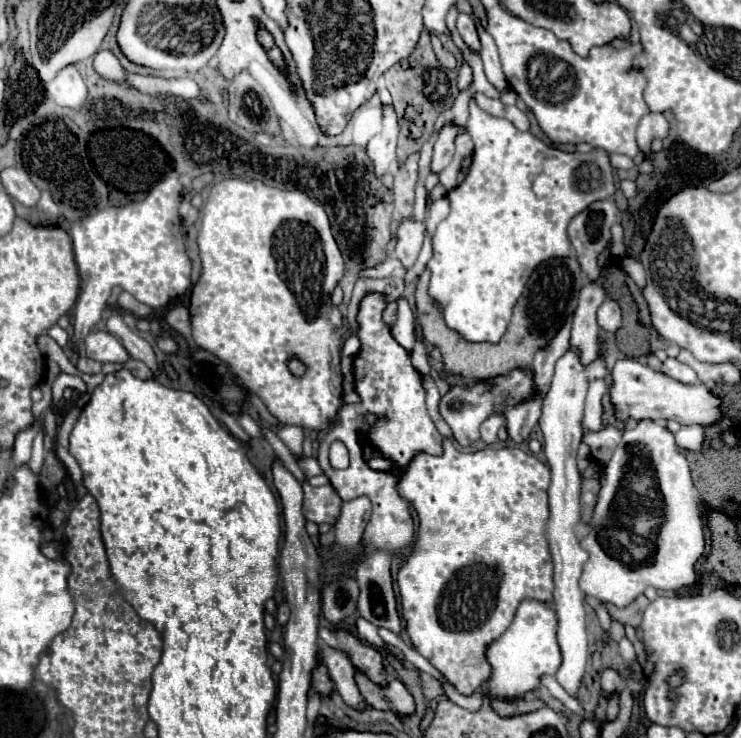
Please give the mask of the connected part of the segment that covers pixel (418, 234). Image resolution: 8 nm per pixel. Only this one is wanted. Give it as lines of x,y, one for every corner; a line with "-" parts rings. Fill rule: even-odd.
404,218
396,230
394,256
398,256
398,260
406,268
410,268
420,254
422,242
424,242
424,222
414,218

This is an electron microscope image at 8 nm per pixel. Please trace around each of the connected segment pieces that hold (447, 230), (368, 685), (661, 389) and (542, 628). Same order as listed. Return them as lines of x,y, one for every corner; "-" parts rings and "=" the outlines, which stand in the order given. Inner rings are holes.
470,102
470,118
468,118
468,134
472,136
472,142
474,142
474,152
472,152
472,166
464,178
464,182
456,188
452,188
446,198
450,202
450,214
438,224
434,236
432,236
432,248
434,248
434,254
428,262
428,272
430,272
430,284
428,284
428,294
436,300
436,304
442,308
442,314
444,314
444,322
448,328
452,328
454,332
458,332
464,340
468,342
500,342
500,338
504,336
506,328
508,328
508,322
510,322
510,316
512,316
512,308
514,304
518,302
526,282
528,282
528,276
544,262
544,260
550,260
550,258
560,258
560,256
572,256
572,244
566,236
566,226
570,224
572,216
580,214
584,208
588,208
588,204
596,202
596,200
606,200
610,196
614,196
616,188
614,188
614,176
612,176
612,166
610,166
610,160
608,160
608,154
604,150
594,150
594,152
588,152
588,154
582,154
582,152
562,152
558,148
552,148
552,146
546,146
542,140
538,140
534,134
530,132
520,132
510,120
504,120
504,118
494,118
490,114
486,114
484,110
480,110
476,106
476,102
=
356,670
356,684
360,688
360,694
364,700
378,710
392,710
400,716
414,712
414,700
404,688
404,684
396,678
390,678
386,686
374,684
364,672
=
622,358
616,362
612,370
614,386
610,388
612,402
616,406
616,418
628,420
630,416
636,420
676,420
680,424
700,424
710,426
720,420
720,398
716,398
706,384
686,386
662,372
654,372
646,364
640,364
632,358
=
524,600
516,612
514,622
510,624
510,628
488,646
488,662
492,664
492,676
488,680
488,688
490,694
494,696
506,696
506,698
518,698
528,690
534,690
540,684
540,676
542,674
554,674
560,668
560,648
556,644
556,612
552,608
552,604
548,602
536,602
536,600

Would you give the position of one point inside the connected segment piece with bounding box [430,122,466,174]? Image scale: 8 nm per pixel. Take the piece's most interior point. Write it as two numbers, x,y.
444,148

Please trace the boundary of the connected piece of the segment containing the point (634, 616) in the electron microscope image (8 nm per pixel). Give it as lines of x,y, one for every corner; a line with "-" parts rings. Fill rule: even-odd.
638,596
638,598
636,598
630,606
626,606
626,608
616,608
616,606
608,604
606,610
608,610
608,614
612,616
612,620
616,620
616,622
620,622
620,624
630,624
630,626
638,628
640,622
642,622
644,608
646,608
648,604
650,604
650,600
648,600
646,596

